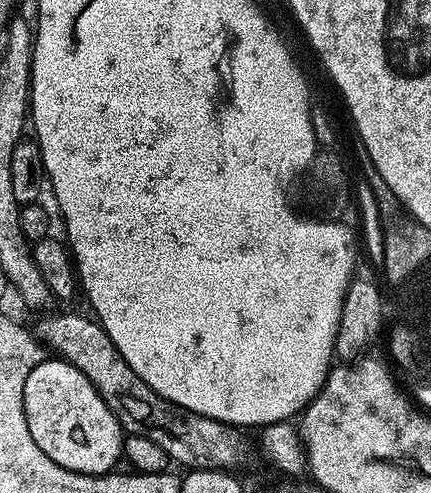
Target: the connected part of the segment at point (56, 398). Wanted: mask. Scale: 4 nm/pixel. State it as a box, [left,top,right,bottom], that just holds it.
[24,361,122,473]

